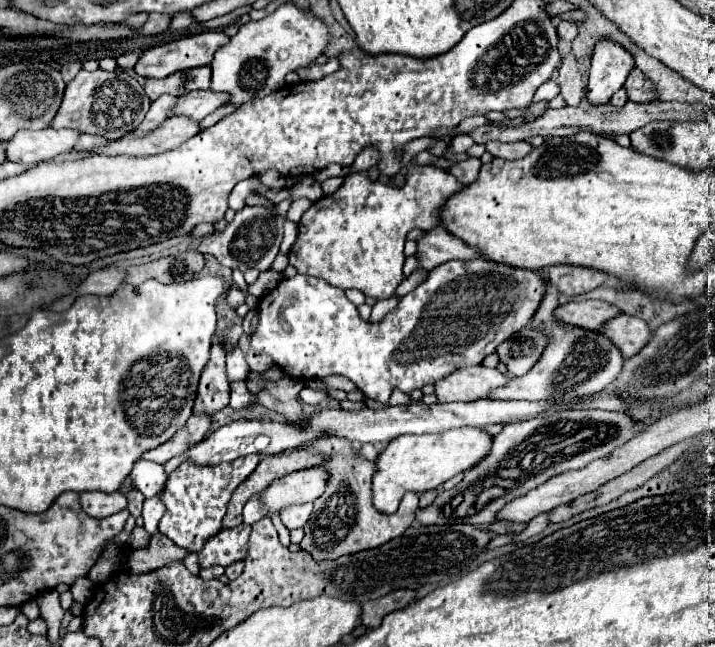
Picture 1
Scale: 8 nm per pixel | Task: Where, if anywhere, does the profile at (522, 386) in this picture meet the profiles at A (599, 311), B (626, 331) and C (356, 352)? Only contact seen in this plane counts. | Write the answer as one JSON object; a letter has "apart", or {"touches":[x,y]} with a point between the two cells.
{"A":{"touches":[573,324]},"B":{"touches":[613,343]},"C":{"touches":[540,301]}}

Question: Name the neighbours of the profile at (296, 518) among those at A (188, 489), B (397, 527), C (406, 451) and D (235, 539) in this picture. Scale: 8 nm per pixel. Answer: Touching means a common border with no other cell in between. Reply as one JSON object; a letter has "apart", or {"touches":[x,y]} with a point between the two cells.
{"A":"apart","B":{"touches":[310,515]},"C":"apart","D":"apart"}

